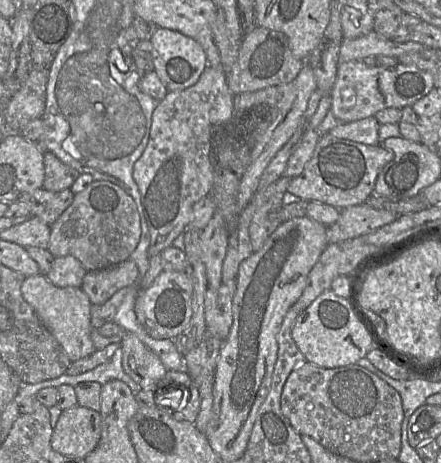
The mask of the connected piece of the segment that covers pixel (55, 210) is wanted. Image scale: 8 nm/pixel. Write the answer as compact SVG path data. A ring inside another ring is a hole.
M44 188L22 194L18 201L29 206L31 216L41 219L50 227L73 202L70 188L62 191L48 191Z

